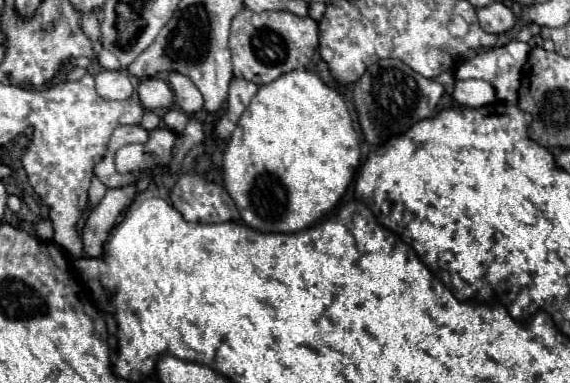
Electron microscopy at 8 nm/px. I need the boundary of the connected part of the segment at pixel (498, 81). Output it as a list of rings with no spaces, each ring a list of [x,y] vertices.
[[[511,40],[505,46],[479,52],[475,58],[465,60],[457,68],[455,78],[457,80],[461,80],[461,78],[487,80],[495,86],[499,100],[507,100],[507,102],[515,104],[521,68],[527,62],[529,50],[531,50],[531,46],[527,42]]]

